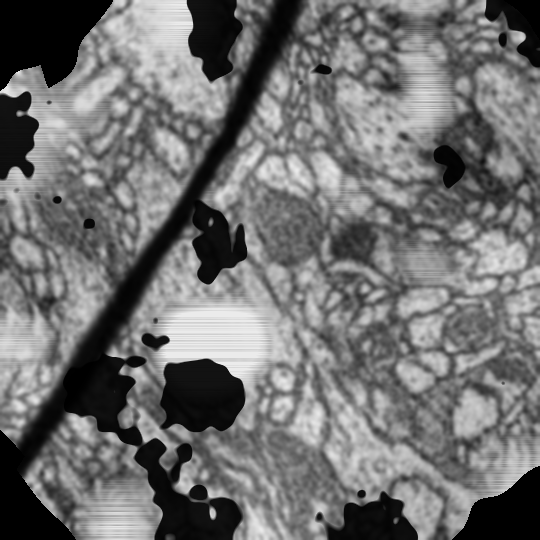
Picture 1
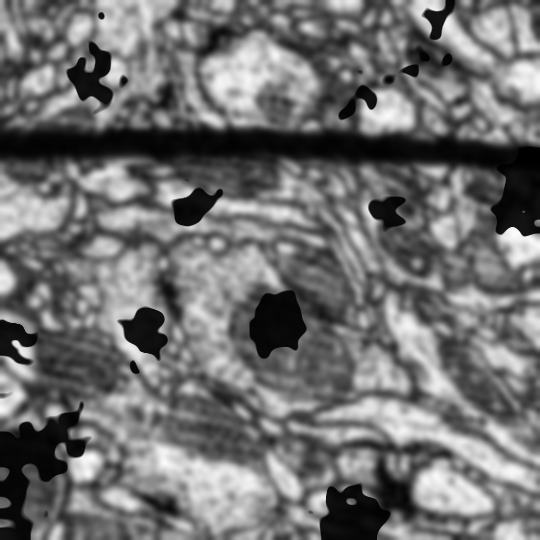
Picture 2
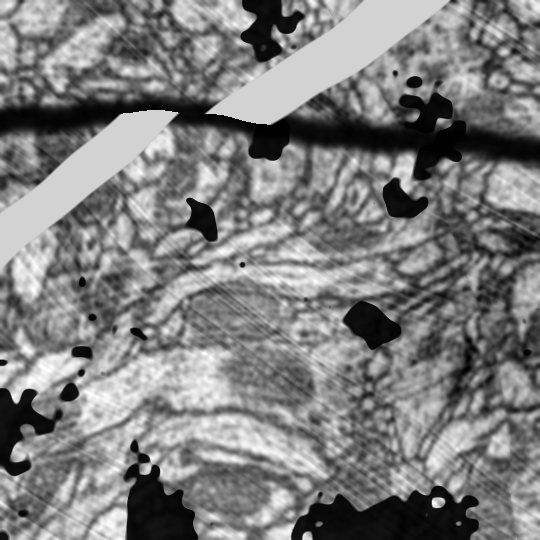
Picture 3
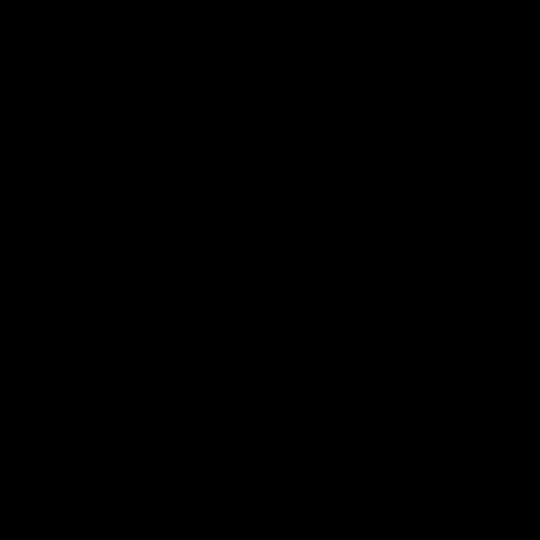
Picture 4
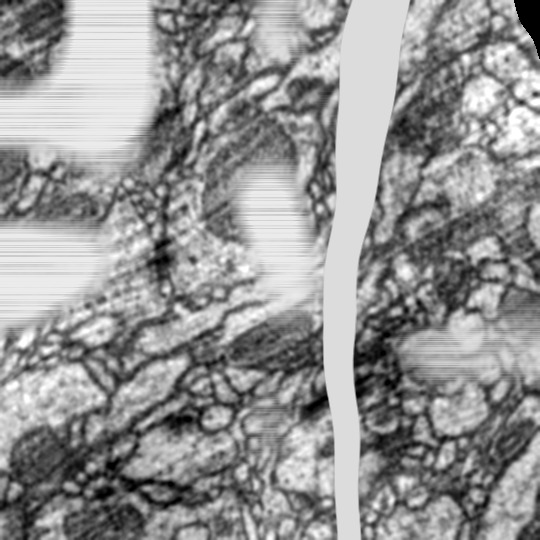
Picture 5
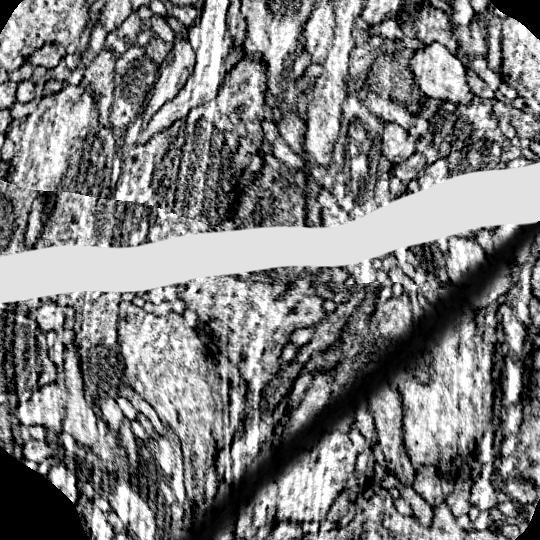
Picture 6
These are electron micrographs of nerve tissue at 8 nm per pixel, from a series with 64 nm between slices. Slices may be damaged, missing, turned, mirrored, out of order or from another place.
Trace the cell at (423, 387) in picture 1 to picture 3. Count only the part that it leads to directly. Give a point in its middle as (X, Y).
(122, 234)

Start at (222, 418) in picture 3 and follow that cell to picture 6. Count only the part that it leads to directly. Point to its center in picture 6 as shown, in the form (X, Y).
(209, 40)

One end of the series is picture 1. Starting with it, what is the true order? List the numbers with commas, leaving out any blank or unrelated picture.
1, 5, 2, 6, 3

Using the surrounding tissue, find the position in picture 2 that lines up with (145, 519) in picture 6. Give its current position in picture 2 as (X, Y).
(6, 278)

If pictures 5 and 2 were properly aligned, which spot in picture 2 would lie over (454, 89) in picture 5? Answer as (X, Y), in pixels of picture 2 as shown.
(491, 379)

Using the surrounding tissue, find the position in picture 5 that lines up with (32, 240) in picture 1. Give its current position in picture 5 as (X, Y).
(44, 175)

